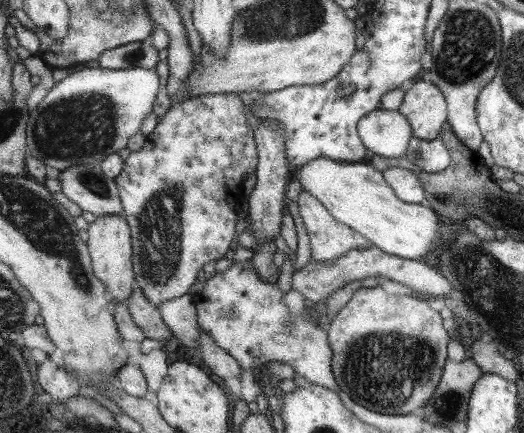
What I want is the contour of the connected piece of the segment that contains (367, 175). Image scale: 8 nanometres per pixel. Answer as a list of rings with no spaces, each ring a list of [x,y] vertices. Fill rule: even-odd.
[[[320,156],[292,166],[291,171],[291,179],[297,181],[304,192],[314,196],[334,219],[362,234],[372,246],[388,255],[422,259],[438,241],[438,221],[432,209],[399,200],[381,172],[369,163],[344,163]]]

